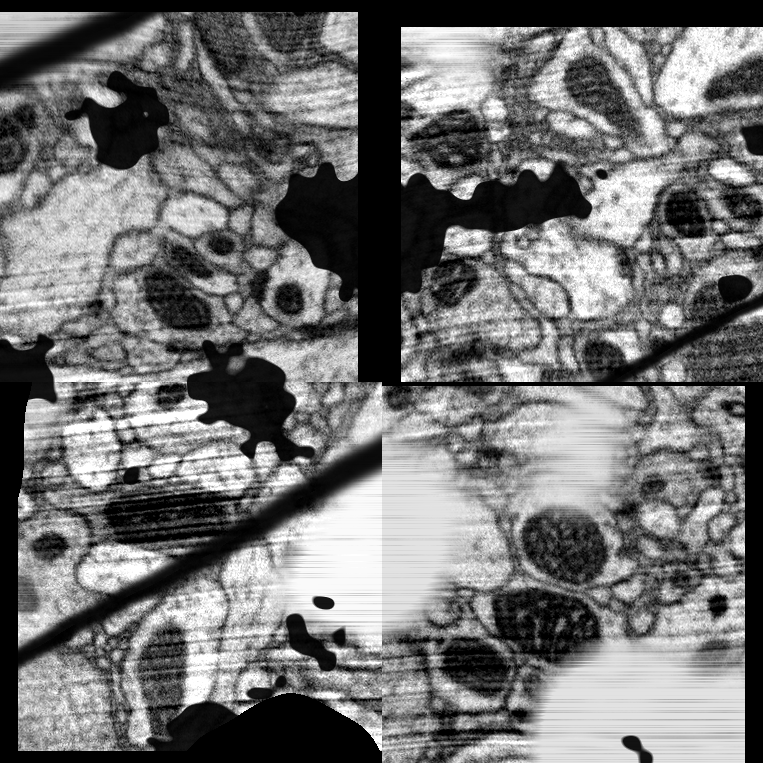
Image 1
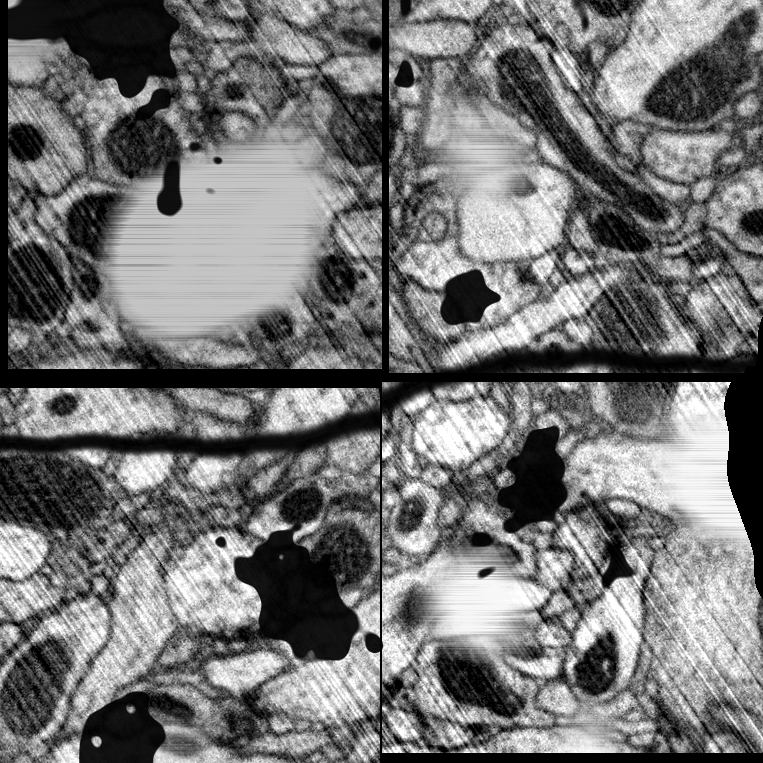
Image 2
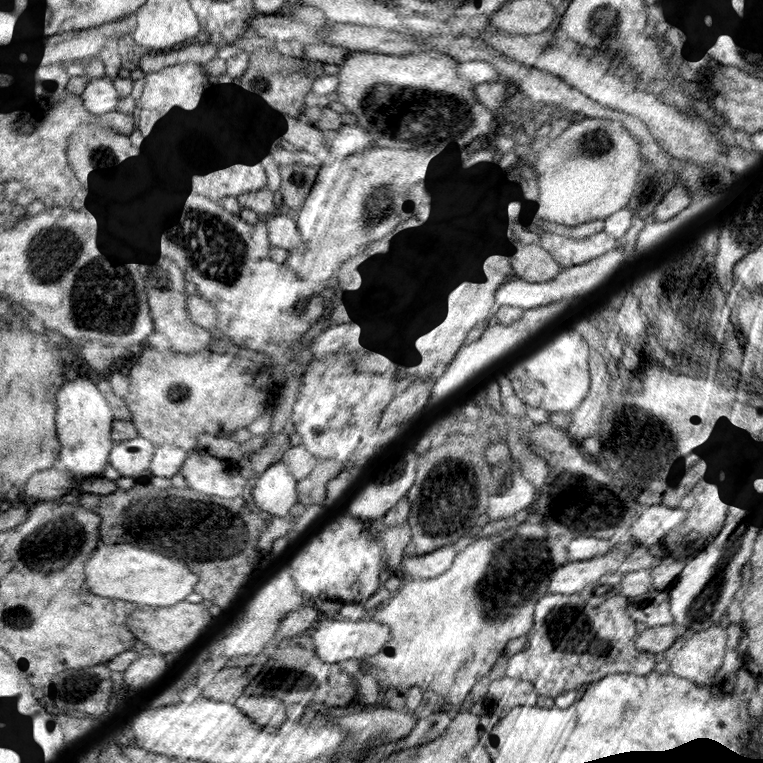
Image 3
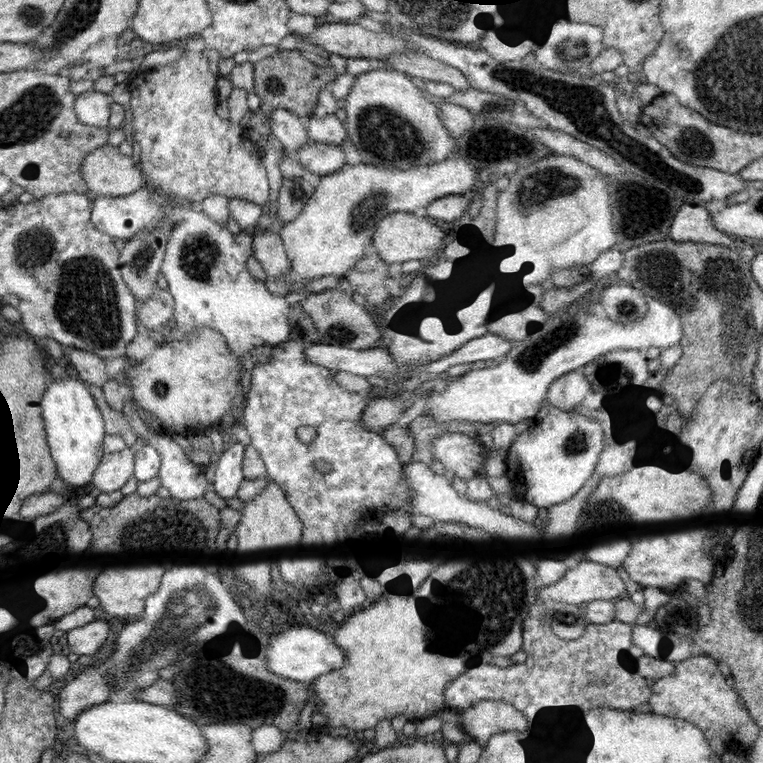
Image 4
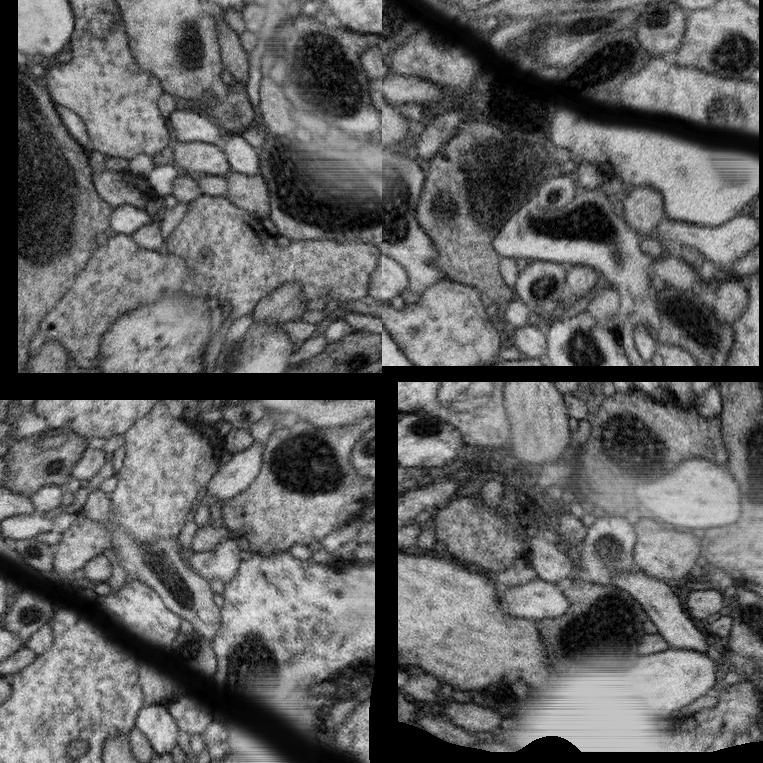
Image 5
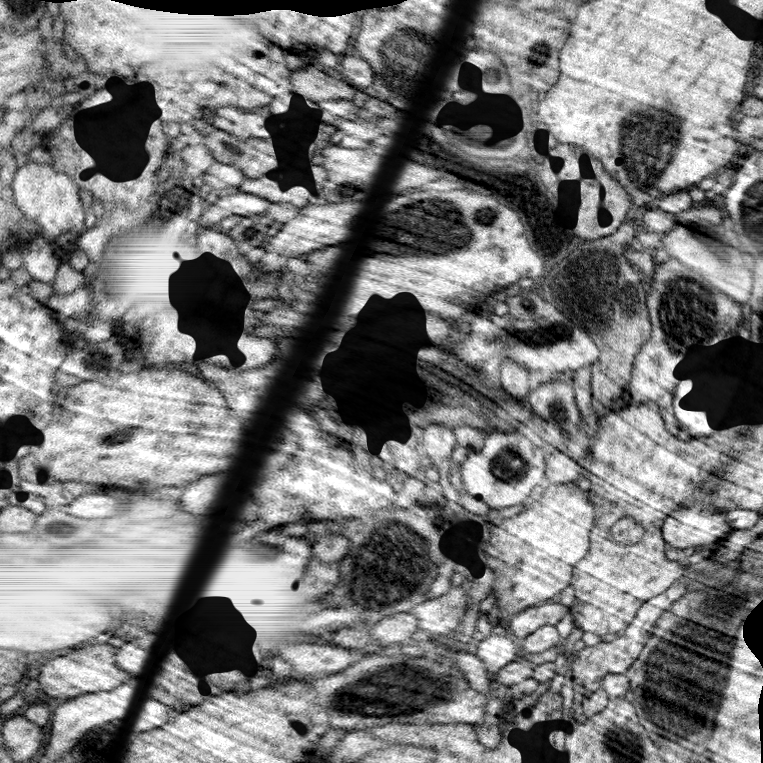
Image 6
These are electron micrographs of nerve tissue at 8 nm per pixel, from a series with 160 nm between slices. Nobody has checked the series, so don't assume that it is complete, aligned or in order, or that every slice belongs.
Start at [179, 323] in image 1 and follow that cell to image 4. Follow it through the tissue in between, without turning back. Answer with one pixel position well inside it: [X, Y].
[558, 676]

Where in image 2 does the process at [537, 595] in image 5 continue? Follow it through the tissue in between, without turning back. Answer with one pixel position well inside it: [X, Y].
[239, 673]

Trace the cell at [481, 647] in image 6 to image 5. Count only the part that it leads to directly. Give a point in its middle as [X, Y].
[240, 155]

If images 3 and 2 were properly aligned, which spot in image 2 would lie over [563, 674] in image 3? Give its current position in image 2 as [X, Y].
[455, 716]

